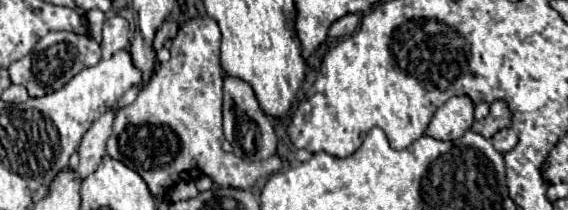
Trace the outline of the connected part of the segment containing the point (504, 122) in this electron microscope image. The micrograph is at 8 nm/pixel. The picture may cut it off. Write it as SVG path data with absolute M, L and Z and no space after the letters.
M494 100L490 104L490 114L480 120L480 122L474 122L472 124L472 132L478 132L482 134L486 140L492 140L492 136L502 130L502 128L508 128L510 126L510 110L508 110L508 104L506 100Z

